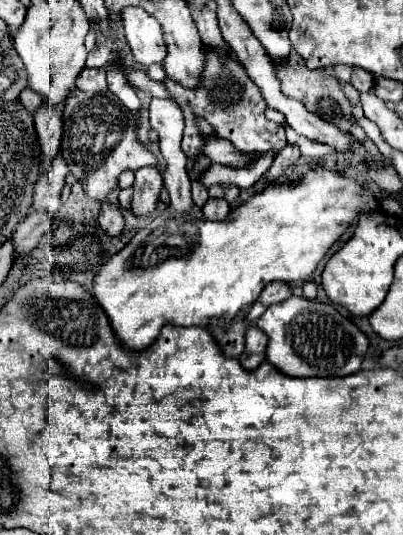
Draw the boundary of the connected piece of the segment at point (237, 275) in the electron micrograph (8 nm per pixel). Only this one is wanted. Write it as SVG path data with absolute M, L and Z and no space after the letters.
M152 99L150 127L160 137L158 145L166 161L166 169L162 175L172 205L164 209L164 213L158 215L154 221L150 221L144 229L140 229L122 251L114 253L100 267L90 291L96 297L102 311L108 315L110 327L118 343L128 351L140 353L148 349L156 341L162 325L168 323L182 327L226 325L234 319L234 315L238 315L238 311L248 309L260 297L266 283L306 281L314 273L318 261L328 253L332 243L346 231L348 223L354 221L354 215L366 211L368 195L356 179L318 167L296 183L266 187L262 193L256 193L246 203L236 207L226 221L206 221L202 211L192 203L190 181L174 181L190 179L186 169L188 157L180 147L184 119L178 103L174 103L172 99Z

